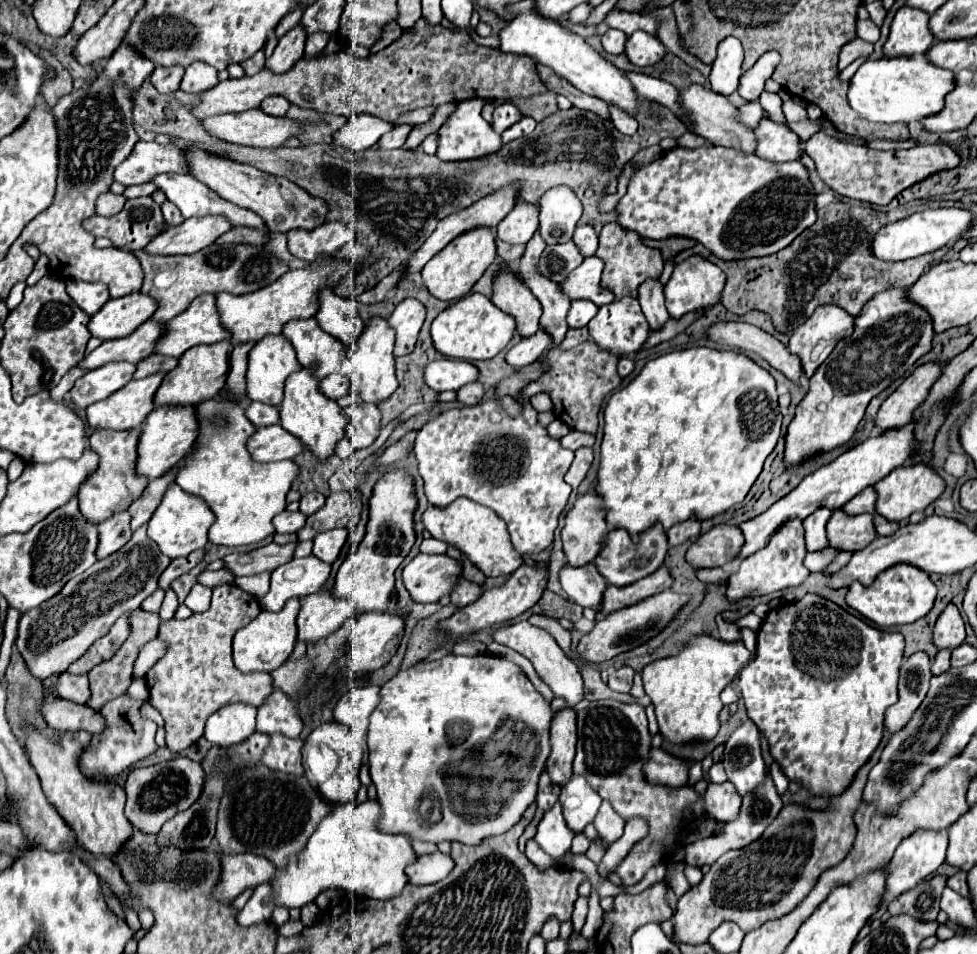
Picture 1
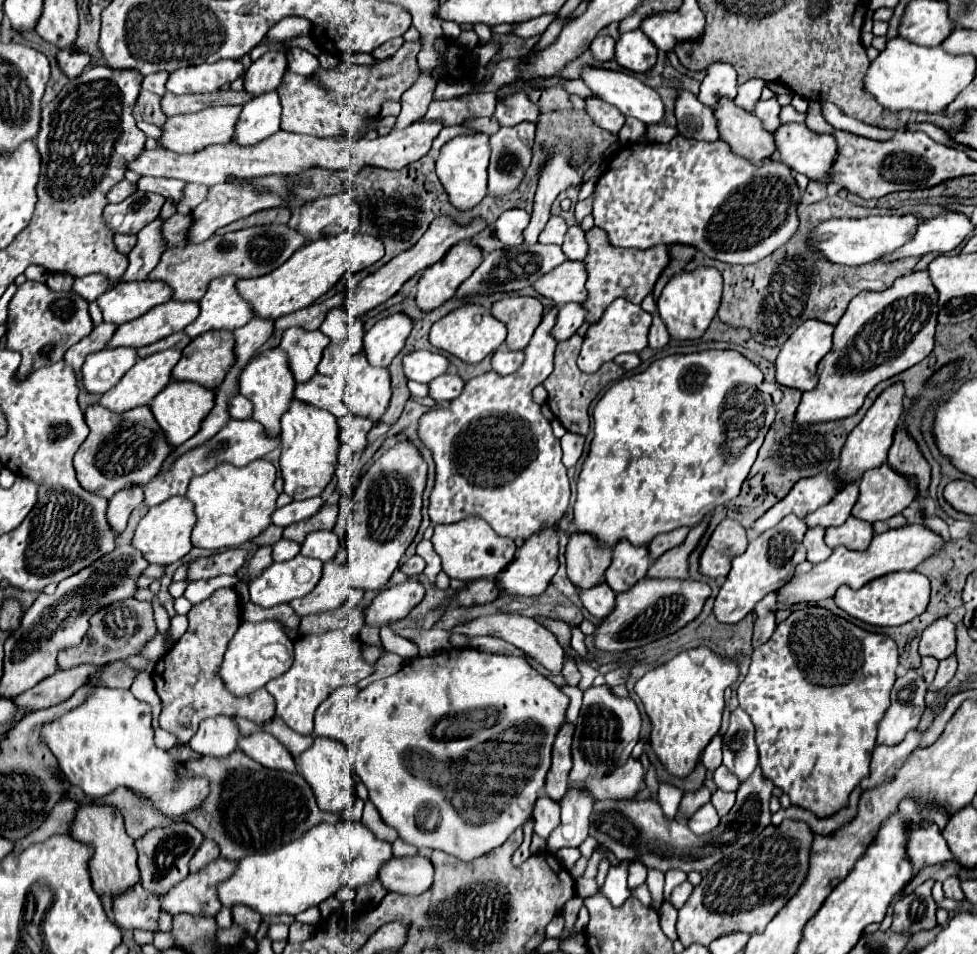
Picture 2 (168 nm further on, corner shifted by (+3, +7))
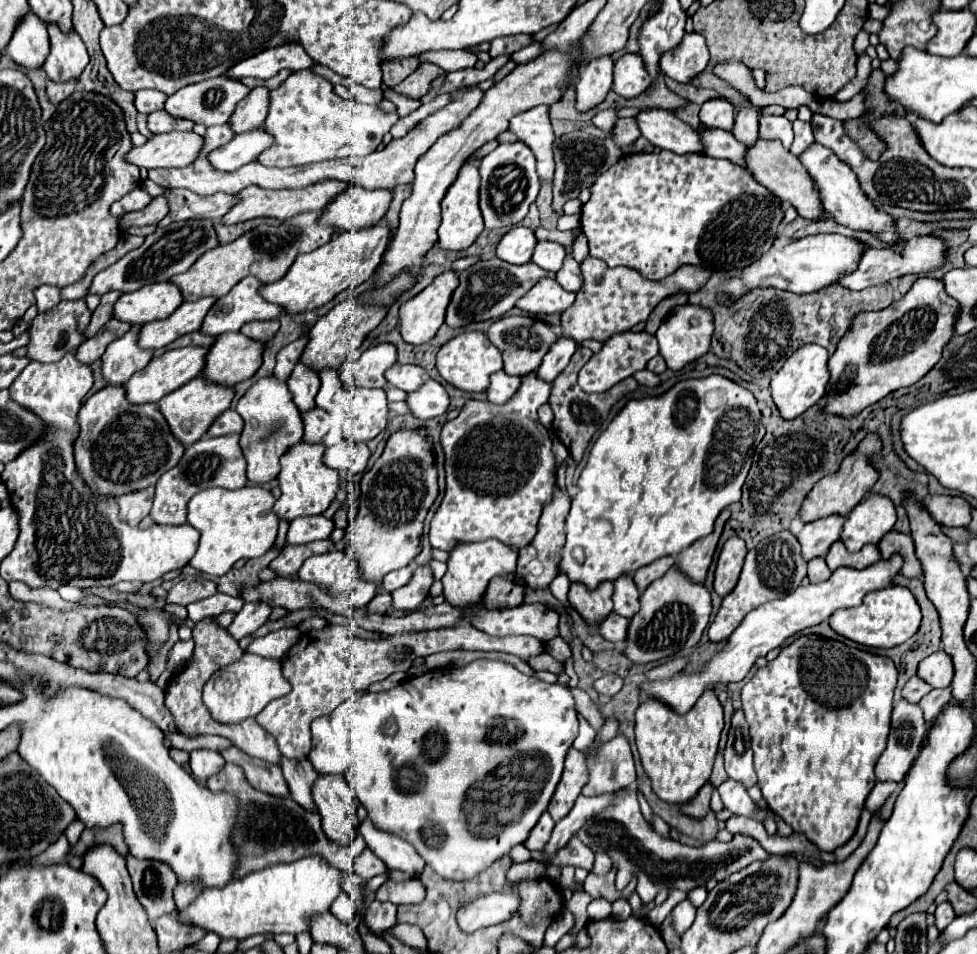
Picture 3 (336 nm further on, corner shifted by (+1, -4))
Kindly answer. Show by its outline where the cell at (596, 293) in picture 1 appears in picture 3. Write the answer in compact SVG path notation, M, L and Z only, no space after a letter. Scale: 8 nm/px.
M541 278L535 288L531 288L521 300L517 300L517 306L529 314L555 314L547 312L551 308L569 308L575 300L575 294L565 292L555 278Z

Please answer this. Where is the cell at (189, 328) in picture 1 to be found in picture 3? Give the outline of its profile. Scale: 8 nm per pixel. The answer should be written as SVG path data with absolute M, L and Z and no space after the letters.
M247 276L237 282L229 294L219 298L207 312L201 334L219 336L223 332L239 332L243 324L253 320L273 320L281 316L281 306L269 304L259 296L261 282L255 276Z

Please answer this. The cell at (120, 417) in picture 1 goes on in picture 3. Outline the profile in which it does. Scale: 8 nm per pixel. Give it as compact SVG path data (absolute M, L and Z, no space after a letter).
M179 348L179 350L167 350L159 356L155 356L149 366L145 366L141 372L137 372L137 376L131 376L125 384L125 392L127 392L127 400L131 404L151 404L151 402L159 402L165 394L177 390L179 386L187 384L189 380L193 380L195 376L201 374L201 368L205 366L205 354L207 348Z

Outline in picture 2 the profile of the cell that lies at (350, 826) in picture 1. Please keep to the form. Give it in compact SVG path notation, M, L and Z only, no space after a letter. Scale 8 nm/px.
M323 823L279 851L247 855L237 863L233 875L217 885L217 897L223 907L245 905L259 915L297 915L321 905L339 891L339 885L357 889L375 881L377 871L391 857L391 843L373 837L363 823Z

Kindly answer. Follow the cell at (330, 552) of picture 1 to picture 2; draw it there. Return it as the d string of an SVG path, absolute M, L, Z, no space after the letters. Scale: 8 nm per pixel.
M315 531L315 533L307 535L299 553L303 557L313 557L313 559L319 559L325 563L335 557L337 549L339 549L339 539L337 539L335 531Z

